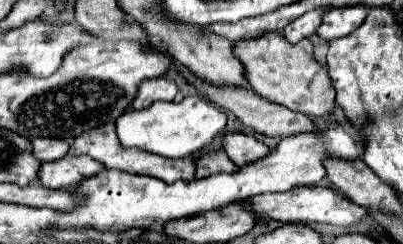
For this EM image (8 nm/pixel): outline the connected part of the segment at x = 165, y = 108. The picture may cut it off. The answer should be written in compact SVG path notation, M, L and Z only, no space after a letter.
M185 97L181 103L155 101L145 109L131 109L127 115L121 115L115 121L115 131L123 149L137 147L147 153L155 153L169 159L181 159L199 153L205 145L209 145L223 129L227 117L221 109L217 109L211 101L203 97Z

